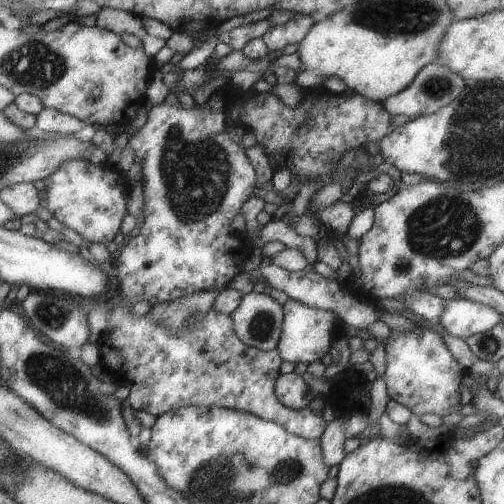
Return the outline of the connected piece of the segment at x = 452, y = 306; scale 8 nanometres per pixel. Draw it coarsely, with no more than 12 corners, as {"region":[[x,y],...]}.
{"region":[[463,297],[443,300],[440,323],[466,340],[501,322],[496,310]]}

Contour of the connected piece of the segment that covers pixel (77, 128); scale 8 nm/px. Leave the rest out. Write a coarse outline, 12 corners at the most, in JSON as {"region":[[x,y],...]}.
{"region":[[45,107],[35,118],[40,130],[93,141],[97,125]]}

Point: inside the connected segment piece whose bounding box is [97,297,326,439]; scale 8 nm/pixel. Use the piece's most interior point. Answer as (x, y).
(209, 366)

